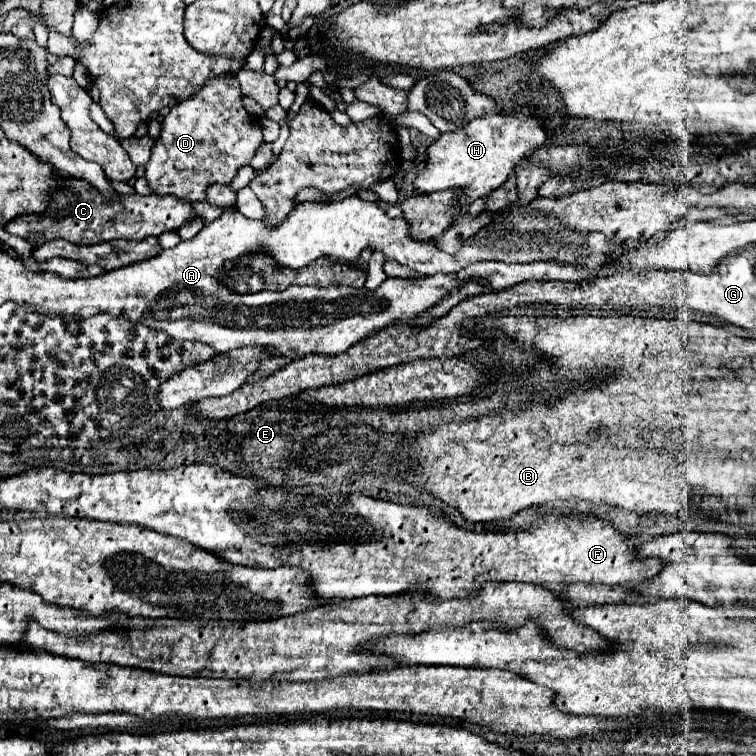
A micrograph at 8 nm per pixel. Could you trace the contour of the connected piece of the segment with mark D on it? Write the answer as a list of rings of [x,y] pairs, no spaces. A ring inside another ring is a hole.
[[[215,77],[195,97],[175,105],[163,119],[145,171],[147,185],[157,195],[205,201],[207,189],[215,183],[229,185],[237,171],[249,165],[261,143],[261,121],[245,111],[237,79]]]

